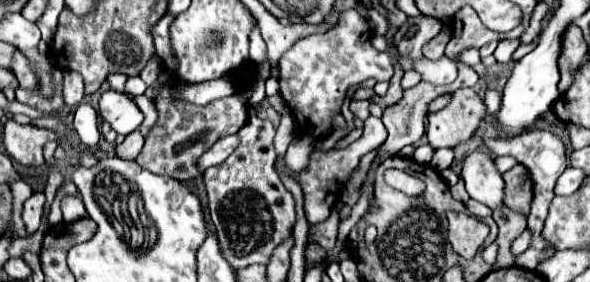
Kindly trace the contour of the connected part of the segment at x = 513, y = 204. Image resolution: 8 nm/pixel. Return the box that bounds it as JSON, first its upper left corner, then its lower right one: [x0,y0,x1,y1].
[503,166,531,214]

